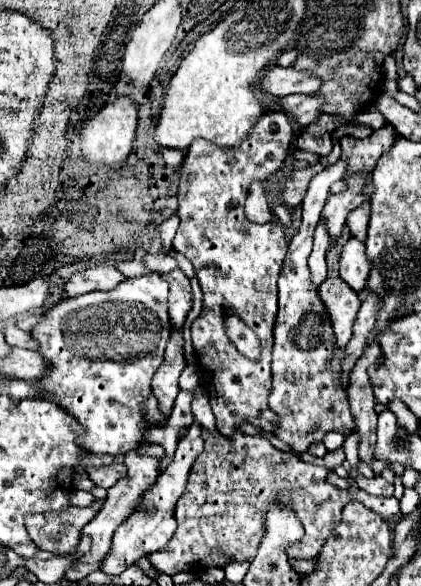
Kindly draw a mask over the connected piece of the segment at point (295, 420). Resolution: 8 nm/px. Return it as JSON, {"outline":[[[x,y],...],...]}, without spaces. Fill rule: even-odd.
{"outline":[[[337,160],[319,172],[303,198],[301,210],[303,220],[297,234],[289,242],[289,252],[279,274],[279,314],[275,322],[275,344],[273,344],[273,390],[269,394],[269,410],[277,414],[275,436],[285,442],[293,452],[301,454],[313,442],[321,442],[323,436],[331,430],[341,434],[353,432],[353,416],[349,410],[347,394],[339,386],[341,378],[341,360],[343,350],[335,348],[335,338],[331,332],[331,322],[327,308],[323,306],[317,290],[311,284],[311,274],[307,258],[313,246],[313,232],[319,222],[321,210],[329,196],[333,182],[343,178],[347,170],[345,160]],[[335,352],[335,360],[327,366],[327,356]]]}

